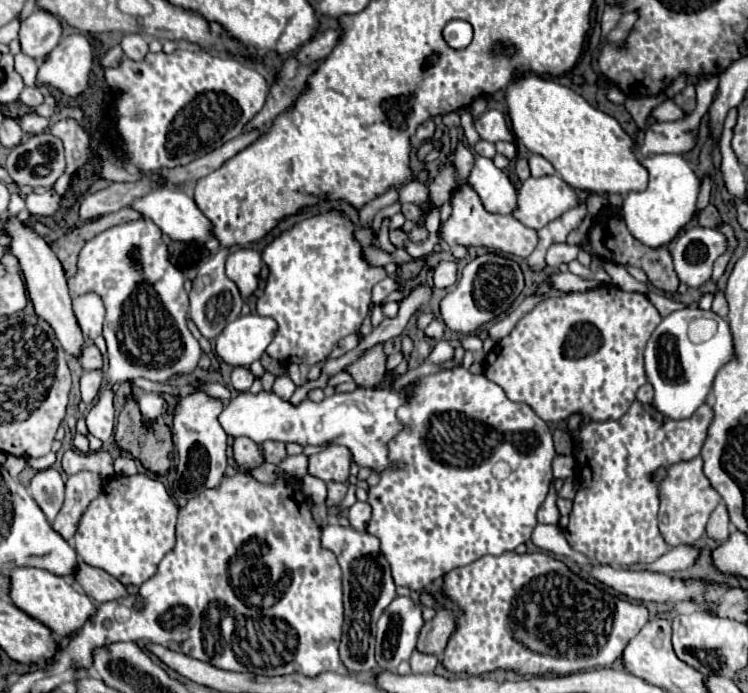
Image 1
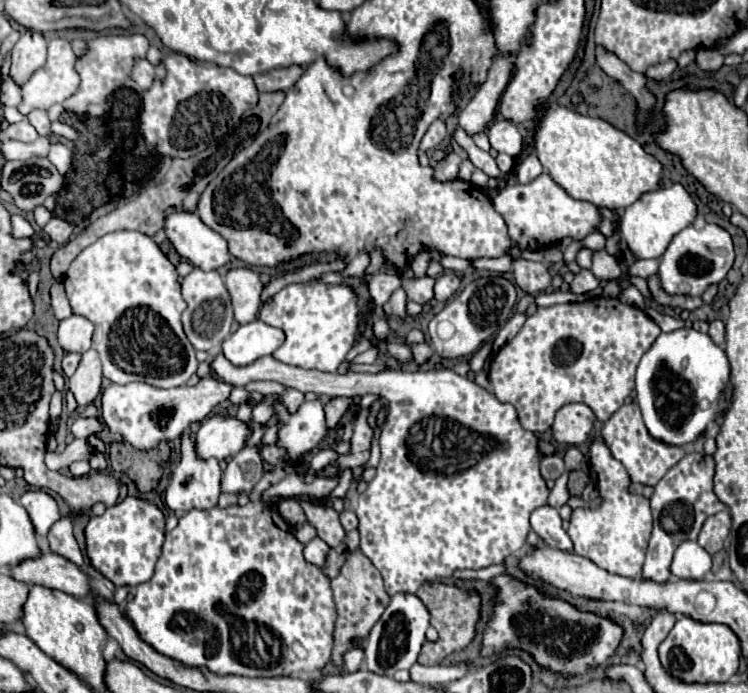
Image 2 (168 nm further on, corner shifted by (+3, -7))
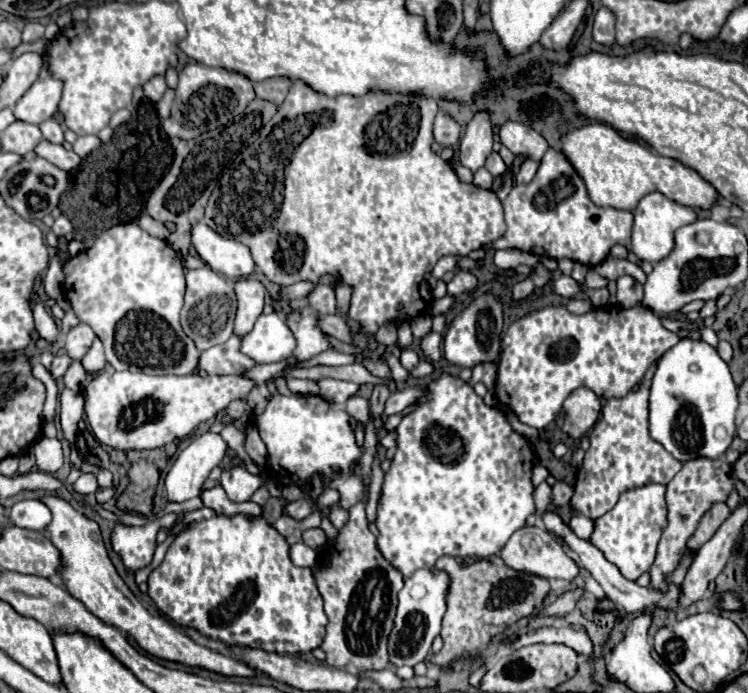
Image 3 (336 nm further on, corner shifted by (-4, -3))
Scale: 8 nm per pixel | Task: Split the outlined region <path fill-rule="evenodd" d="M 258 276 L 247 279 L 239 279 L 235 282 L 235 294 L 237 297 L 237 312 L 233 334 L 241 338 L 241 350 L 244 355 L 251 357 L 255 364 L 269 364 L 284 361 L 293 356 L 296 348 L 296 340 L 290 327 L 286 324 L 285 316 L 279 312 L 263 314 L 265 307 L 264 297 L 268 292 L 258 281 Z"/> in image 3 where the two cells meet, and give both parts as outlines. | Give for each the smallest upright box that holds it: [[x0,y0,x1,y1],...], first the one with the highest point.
[[233,276,268,338],[241,312,296,364]]

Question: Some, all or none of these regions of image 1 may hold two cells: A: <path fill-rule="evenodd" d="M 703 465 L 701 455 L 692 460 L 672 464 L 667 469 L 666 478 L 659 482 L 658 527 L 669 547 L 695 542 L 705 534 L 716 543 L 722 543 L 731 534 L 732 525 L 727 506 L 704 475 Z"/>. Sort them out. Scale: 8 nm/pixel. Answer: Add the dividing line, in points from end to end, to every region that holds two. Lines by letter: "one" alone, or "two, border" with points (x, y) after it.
A: two, border (722, 501), (709, 514), (704, 529), (705, 533)

